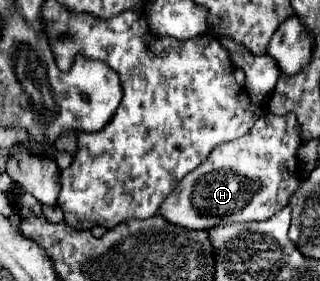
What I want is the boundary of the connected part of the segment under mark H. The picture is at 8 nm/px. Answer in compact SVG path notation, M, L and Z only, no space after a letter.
M292 112L288 116L266 114L256 120L254 128L246 132L246 136L220 144L218 148L214 148L214 152L210 152L204 164L200 164L194 172L186 174L182 182L178 182L178 188L174 188L174 192L170 192L170 196L162 202L160 214L166 216L166 220L190 230L204 230L204 228L210 230L214 226L224 226L224 224L268 220L286 206L288 196L298 188L302 180L302 174L298 172L300 146L302 146L302 136L296 114Z

